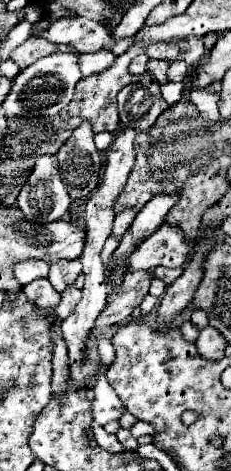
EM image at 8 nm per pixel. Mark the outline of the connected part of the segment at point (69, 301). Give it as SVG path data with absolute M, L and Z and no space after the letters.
M72 285L72 287L66 287L64 293L60 295L60 303L56 305L56 317L66 319L68 313L72 313L74 305L80 301L80 295L82 295L82 291L76 289L74 285Z

